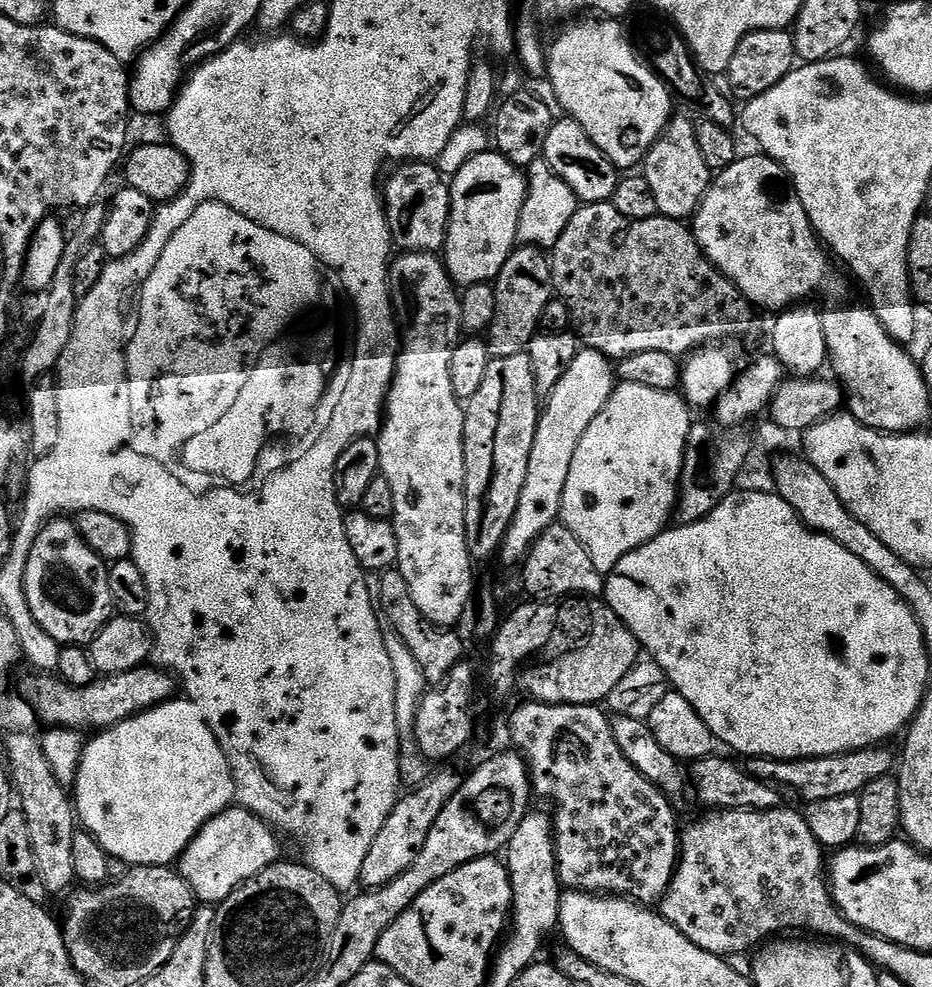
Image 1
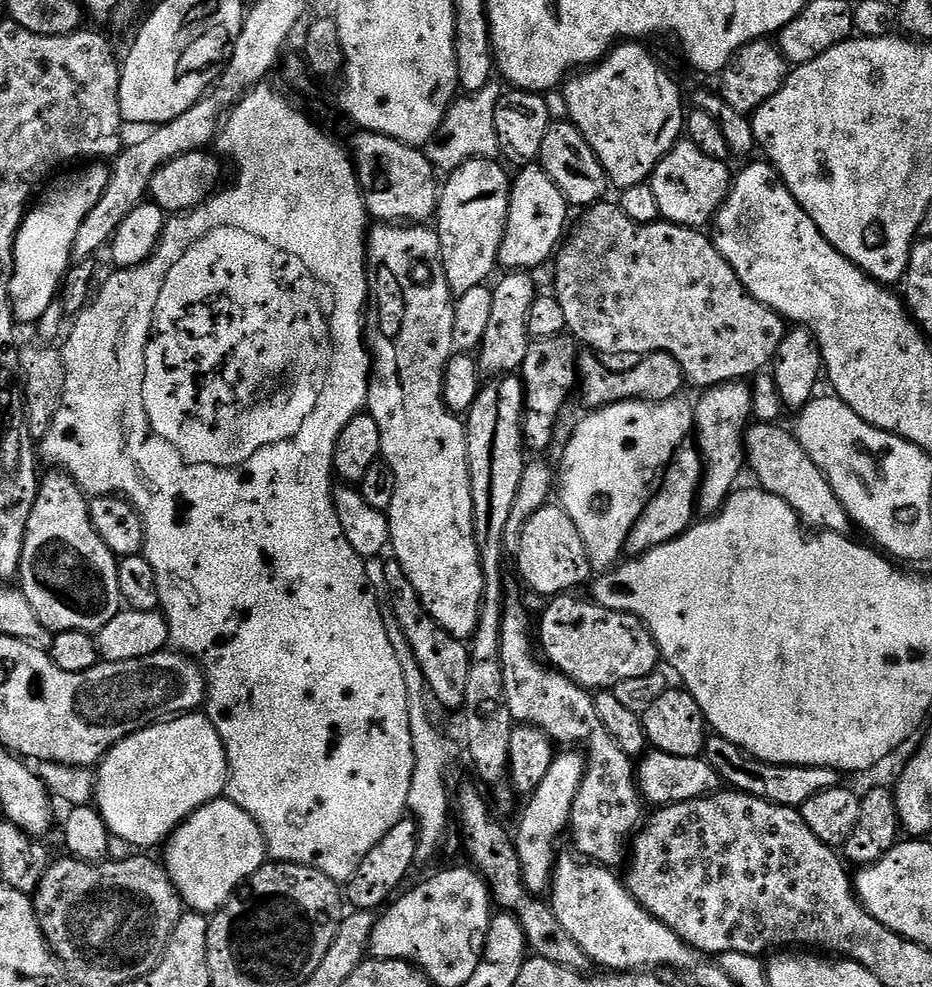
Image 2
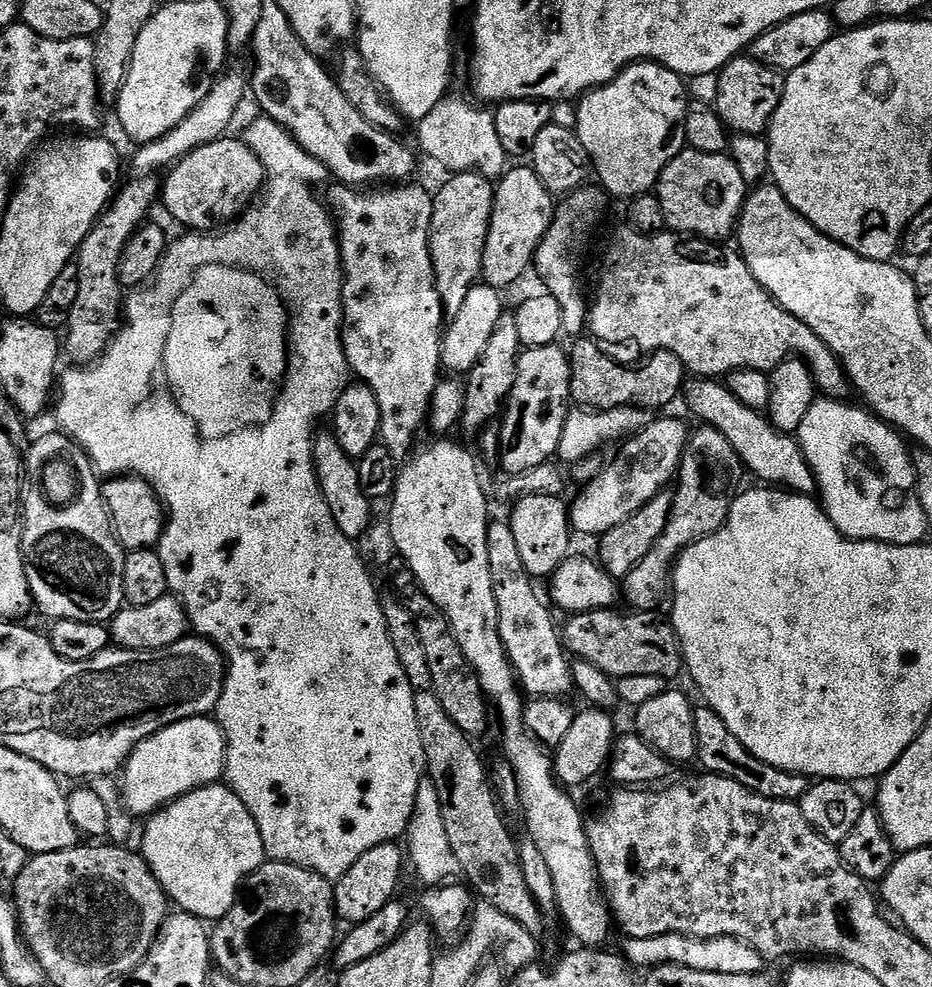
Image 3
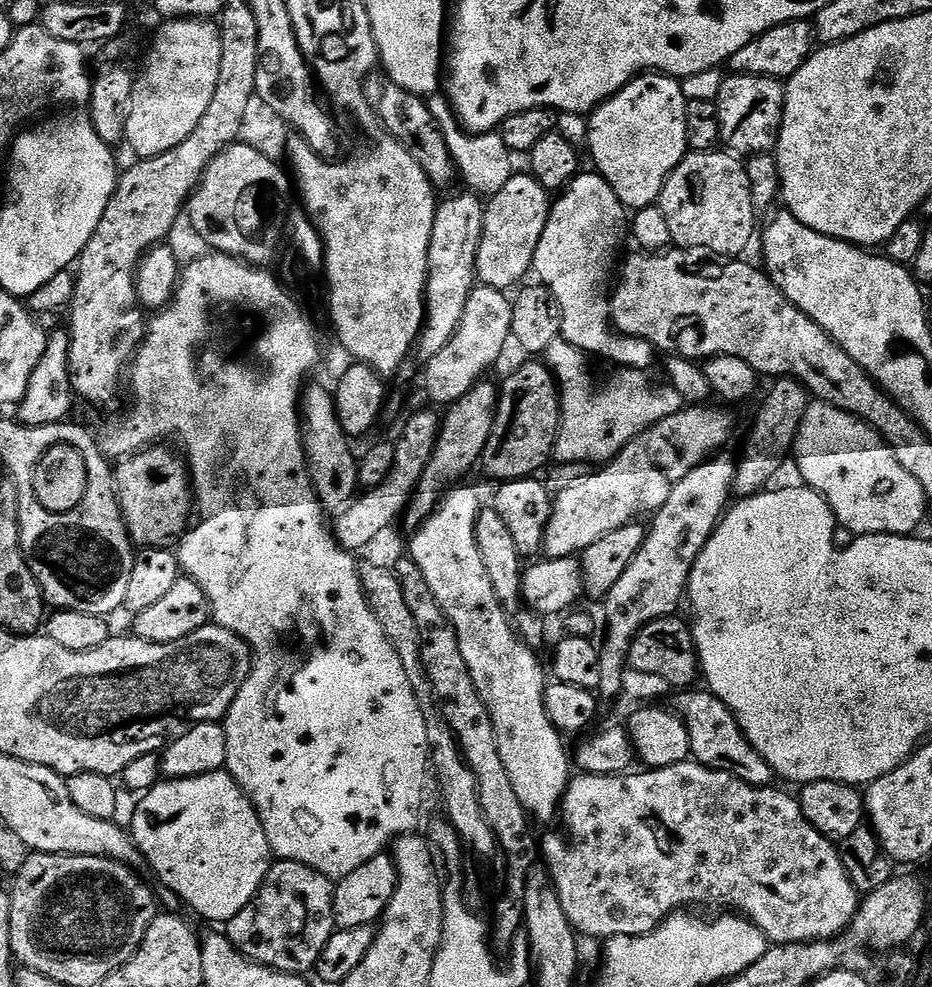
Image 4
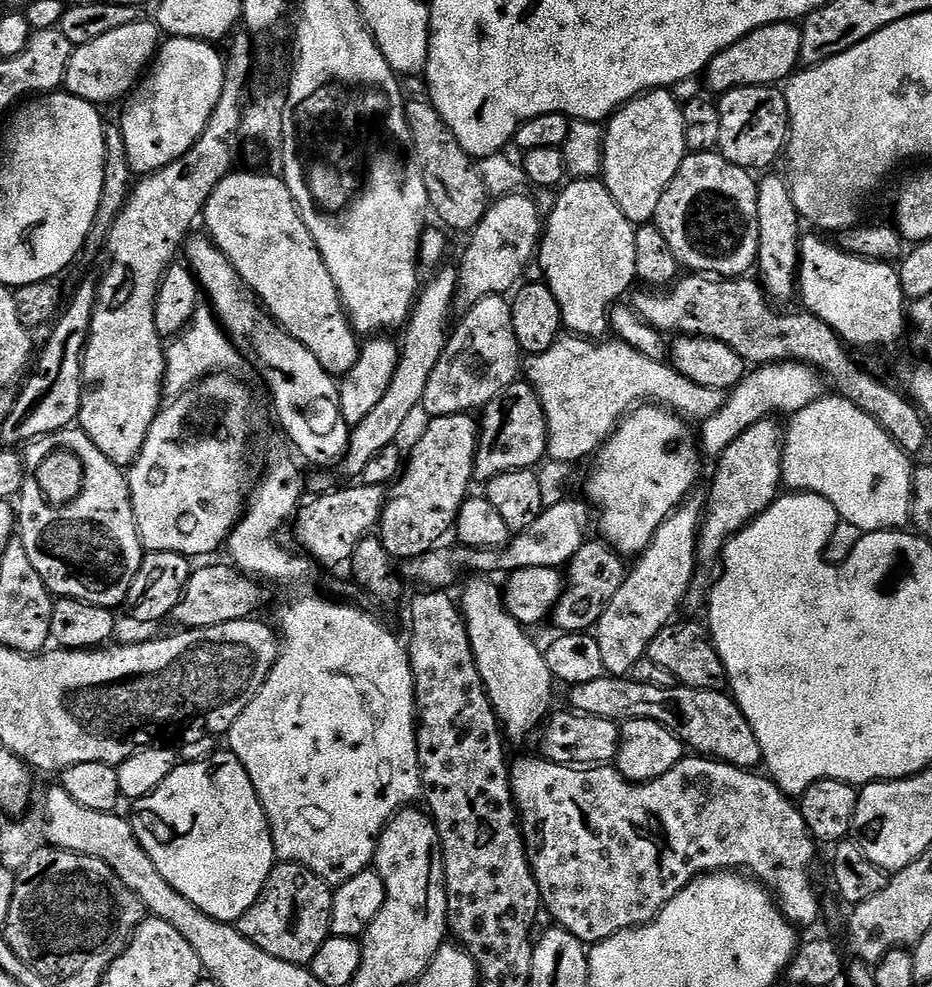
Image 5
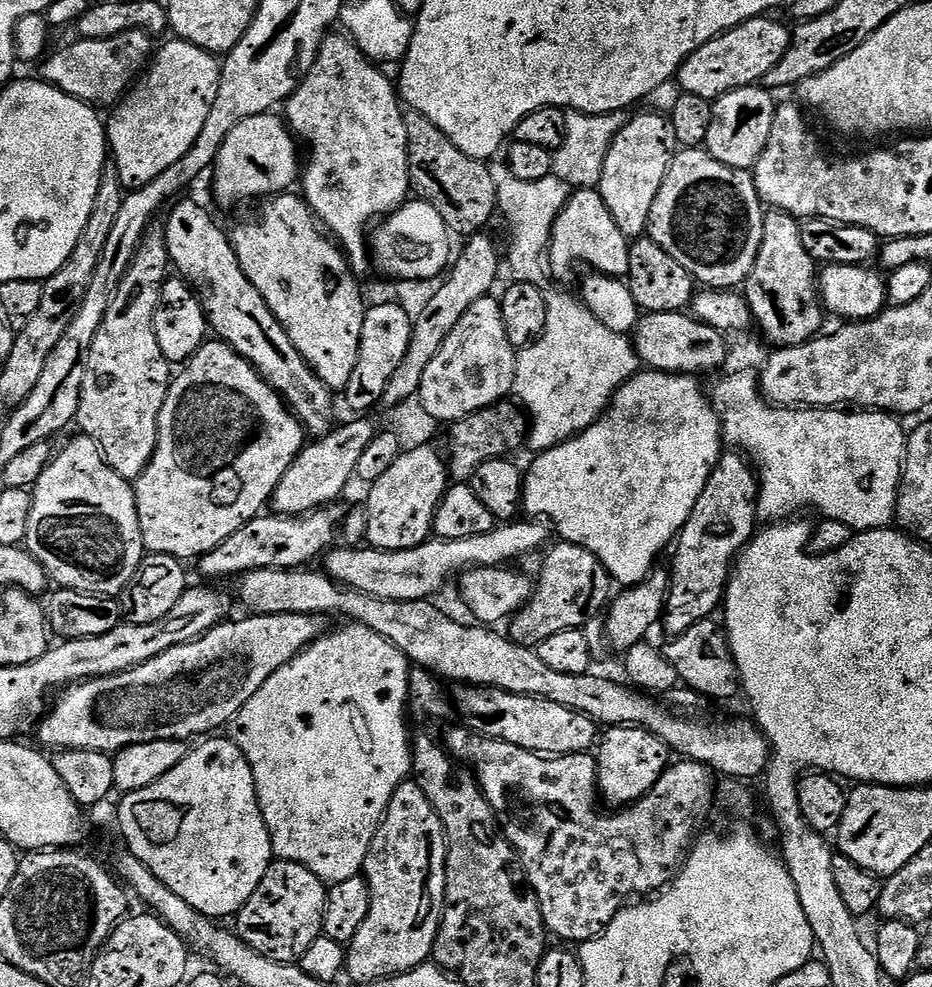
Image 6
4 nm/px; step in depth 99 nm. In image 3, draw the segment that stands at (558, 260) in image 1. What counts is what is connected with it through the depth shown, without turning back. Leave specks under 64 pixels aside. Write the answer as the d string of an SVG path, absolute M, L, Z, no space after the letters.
M628 226L625 232L620 232L613 238L612 245L609 246L608 253L604 256L604 269L601 270L600 281L596 284L596 297L591 297L588 309L587 331L590 333L591 338L604 346L609 346L608 344L636 343L638 347L650 348L649 350L664 349L671 354L676 354L684 363L687 371L696 378L727 378L732 373L739 372L742 368L770 374L782 362L795 358L804 361L808 365L817 389L827 399L847 401L849 399L848 392L853 391L852 381L844 373L844 367L841 366L840 359L832 353L830 346L826 346L826 342L822 342L822 338L818 338L818 334L814 334L814 330L810 330L810 326L806 326L806 322L794 318L794 314L786 311L759 284L754 278L754 274L750 274L750 266L746 266L746 262L739 251L732 249L731 252L730 249L724 247L728 246L721 246L719 243L699 238L684 239L668 230L661 230L655 234L645 234L635 227Z

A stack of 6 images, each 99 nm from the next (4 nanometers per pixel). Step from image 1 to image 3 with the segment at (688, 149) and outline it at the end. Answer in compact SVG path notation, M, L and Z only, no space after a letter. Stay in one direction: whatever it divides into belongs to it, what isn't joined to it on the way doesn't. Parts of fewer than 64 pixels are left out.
M685 150L675 156L661 174L658 195L665 225L673 233L688 238L724 242L731 232L733 235L737 231L745 201L750 195L750 184L742 178L731 155Z

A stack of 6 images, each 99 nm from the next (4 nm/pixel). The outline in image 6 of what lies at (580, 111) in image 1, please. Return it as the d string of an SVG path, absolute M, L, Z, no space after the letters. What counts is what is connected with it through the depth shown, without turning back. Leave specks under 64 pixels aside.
M656 110L645 111L641 116L632 116L613 138L598 185L599 199L606 202L618 230L629 238L647 233L650 206L654 206L654 198L658 198L658 190L662 190L662 182L678 151L671 119Z

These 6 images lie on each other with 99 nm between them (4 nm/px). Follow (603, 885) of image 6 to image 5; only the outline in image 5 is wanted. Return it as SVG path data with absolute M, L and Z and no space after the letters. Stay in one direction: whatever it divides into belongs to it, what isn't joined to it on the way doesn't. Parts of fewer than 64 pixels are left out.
M700 754L685 755L666 774L648 780L645 784L634 784L625 779L612 766L593 766L581 768L571 764L553 764L543 758L537 760L520 760L511 765L510 781L512 783L512 798L516 802L516 811L520 817L520 831L524 834L524 849L528 852L528 864L536 879L540 891L540 903L543 911L553 916L559 927L566 929L574 938L578 938L586 946L599 944L614 934L624 932L628 928L638 928L642 924L651 924L656 916L683 890L691 880L710 872L725 870L743 870L749 877L755 878L768 889L778 901L780 913L793 926L812 924L820 916L820 896L816 893L816 884L812 881L812 867L816 864L817 841L812 839L810 830L802 818L797 801L785 795L774 781L767 775L756 770L736 768L715 758L705 758Z

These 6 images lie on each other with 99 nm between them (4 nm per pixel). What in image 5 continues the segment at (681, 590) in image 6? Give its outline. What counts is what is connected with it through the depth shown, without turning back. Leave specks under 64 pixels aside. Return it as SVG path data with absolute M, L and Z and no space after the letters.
M769 418L754 422L754 426L747 428L715 461L716 473L712 476L712 485L708 488L708 496L703 501L704 513L700 523L700 532L697 534L696 559L701 565L712 564L721 559L724 555L724 548L732 537L750 523L757 520L768 507L778 499L782 492L782 458L784 457L783 443L784 432L776 425L775 419Z

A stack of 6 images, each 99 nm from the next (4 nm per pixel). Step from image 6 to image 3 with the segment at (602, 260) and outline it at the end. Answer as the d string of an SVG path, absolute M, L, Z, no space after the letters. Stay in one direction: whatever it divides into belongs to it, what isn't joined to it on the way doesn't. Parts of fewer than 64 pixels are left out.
M585 186L578 192L565 196L559 201L556 216L534 261L535 271L540 271L544 279L547 295L558 298L558 306L562 306L563 335L569 338L583 337L588 326L589 301L584 300L584 288L580 285L580 260L572 256L584 248L584 243L592 236L592 231L600 224L604 216L604 200L606 196L599 187Z

